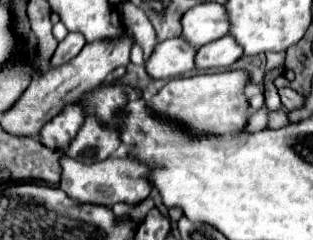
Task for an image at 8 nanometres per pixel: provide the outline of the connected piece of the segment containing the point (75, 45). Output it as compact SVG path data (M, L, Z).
M70 32L56 48L54 54L54 66L62 66L66 62L70 62L74 56L78 56L78 52L84 48L86 38L80 32Z

